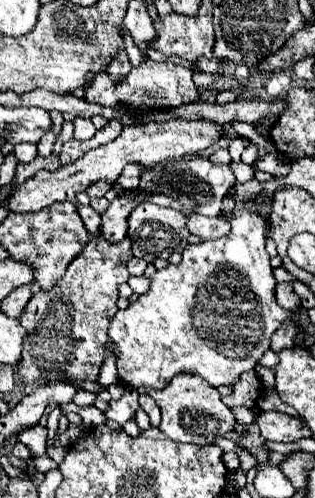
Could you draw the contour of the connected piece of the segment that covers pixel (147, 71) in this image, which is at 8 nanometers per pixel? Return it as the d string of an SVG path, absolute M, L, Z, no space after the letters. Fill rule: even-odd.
M144 59L140 67L132 69L124 83L112 83L106 75L96 75L86 91L84 99L88 103L100 103L108 107L116 107L118 103L124 103L126 107L134 111L150 111L150 109L164 109L164 107L176 107L182 103L192 103L198 99L198 89L192 81L192 69L184 65L174 65L174 63L156 63L152 59Z

